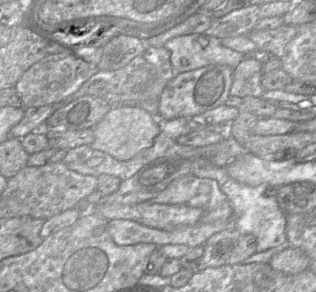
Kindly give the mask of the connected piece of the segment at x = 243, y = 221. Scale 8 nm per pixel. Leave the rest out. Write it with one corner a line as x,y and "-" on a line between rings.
231,177
220,186
233,210
233,228
241,233
253,234
257,239
257,252
274,247
287,247
286,215
279,207
276,196
266,196
268,184
249,186
239,183

